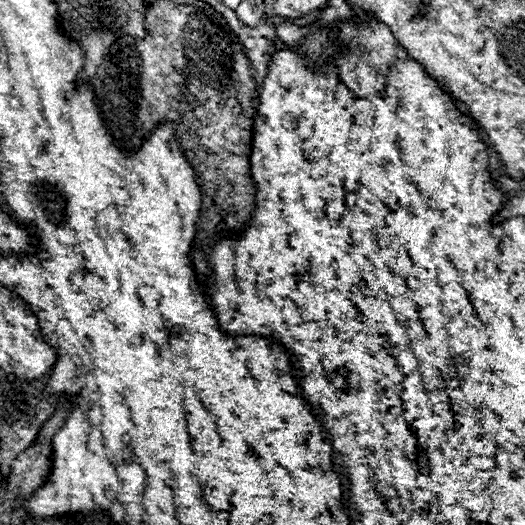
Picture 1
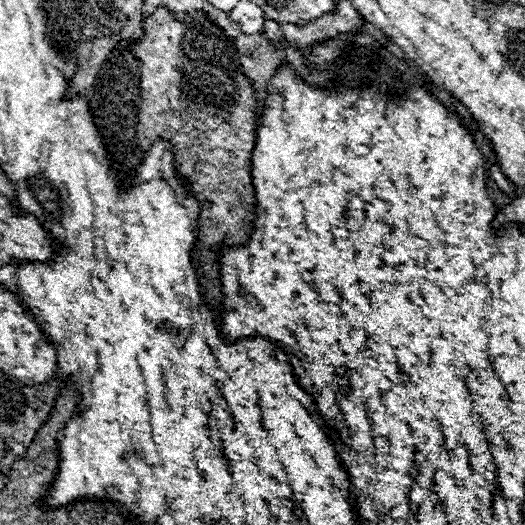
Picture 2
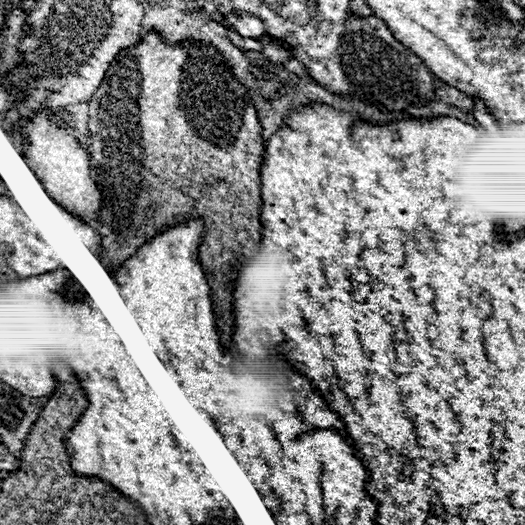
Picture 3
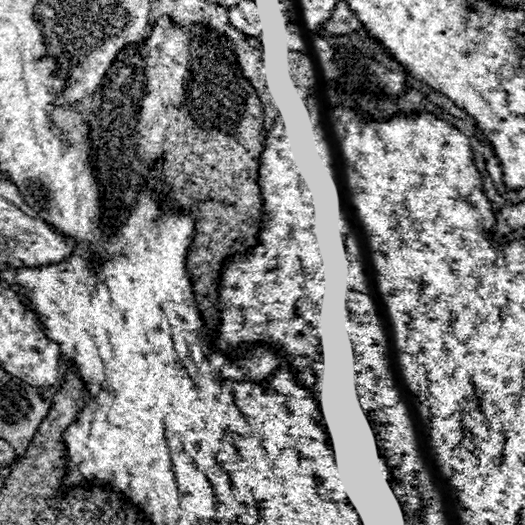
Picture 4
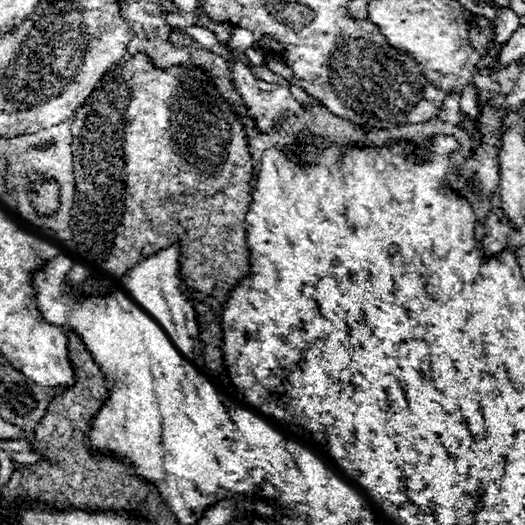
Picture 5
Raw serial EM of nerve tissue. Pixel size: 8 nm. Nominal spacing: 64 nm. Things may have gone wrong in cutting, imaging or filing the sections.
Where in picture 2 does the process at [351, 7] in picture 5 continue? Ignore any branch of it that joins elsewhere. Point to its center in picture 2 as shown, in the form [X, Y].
[344, 19]

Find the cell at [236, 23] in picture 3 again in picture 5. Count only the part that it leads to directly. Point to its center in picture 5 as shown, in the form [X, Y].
[242, 38]

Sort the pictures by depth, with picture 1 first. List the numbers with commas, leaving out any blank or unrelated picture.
1, 2, 4, 3, 5

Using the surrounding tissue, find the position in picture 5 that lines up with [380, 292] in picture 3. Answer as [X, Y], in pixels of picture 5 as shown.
[368, 303]

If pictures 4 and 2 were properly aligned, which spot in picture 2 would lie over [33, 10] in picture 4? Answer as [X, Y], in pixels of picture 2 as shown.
[26, 13]

